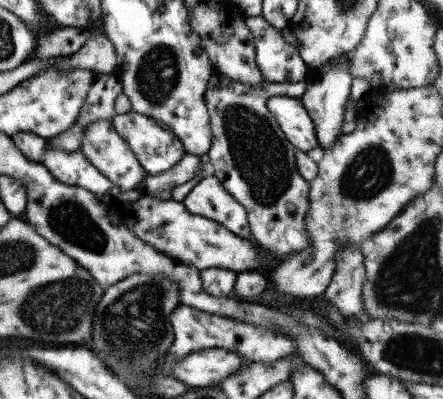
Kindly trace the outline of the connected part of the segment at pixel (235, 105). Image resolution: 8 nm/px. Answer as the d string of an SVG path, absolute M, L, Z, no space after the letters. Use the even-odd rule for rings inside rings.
M213 69L205 95L212 133L212 144L207 154L214 167L214 176L246 208L252 240L256 240L262 248L266 248L272 256L278 256L280 260L292 257L294 253L304 249L308 240L311 240L306 230L306 211L310 207L310 183L298 172L296 148L285 137L272 112L267 108L267 101L274 96L301 98L305 89L305 81L282 83L265 81L260 86L238 84L217 69ZM288 204L294 204L296 208L294 213L290 213Z

